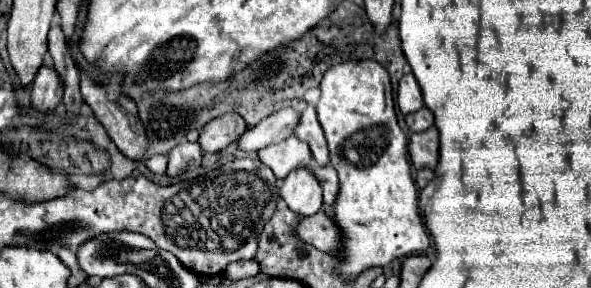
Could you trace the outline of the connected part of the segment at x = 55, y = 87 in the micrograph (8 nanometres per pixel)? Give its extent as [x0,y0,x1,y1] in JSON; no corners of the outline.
[31,66,63,114]

